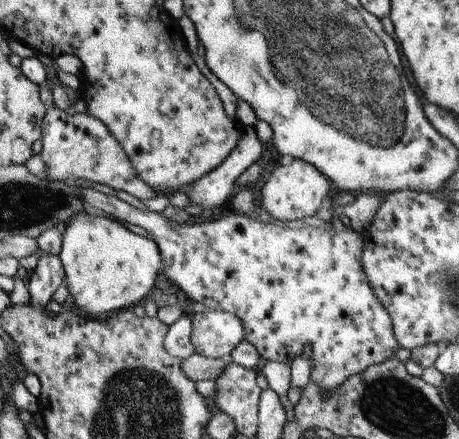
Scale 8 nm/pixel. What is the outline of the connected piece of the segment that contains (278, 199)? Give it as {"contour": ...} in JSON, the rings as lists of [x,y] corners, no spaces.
{"contour":[[[294,159],[289,165],[274,168],[260,190],[260,202],[266,212],[280,222],[294,222],[318,212],[320,204],[330,194],[330,182],[325,173],[305,160]]]}

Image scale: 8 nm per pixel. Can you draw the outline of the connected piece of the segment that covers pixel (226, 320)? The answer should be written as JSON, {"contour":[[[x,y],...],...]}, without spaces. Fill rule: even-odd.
{"contour":[[[230,312],[194,313],[191,322],[192,346],[206,358],[228,359],[246,336],[242,320]]]}

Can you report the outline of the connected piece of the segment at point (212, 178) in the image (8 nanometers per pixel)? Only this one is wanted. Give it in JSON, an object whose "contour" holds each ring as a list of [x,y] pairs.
{"contour":[[[246,126],[246,134],[238,140],[238,147],[230,156],[208,175],[192,183],[187,194],[190,204],[208,212],[224,204],[235,192],[234,184],[240,174],[260,159],[262,145],[255,127]]]}

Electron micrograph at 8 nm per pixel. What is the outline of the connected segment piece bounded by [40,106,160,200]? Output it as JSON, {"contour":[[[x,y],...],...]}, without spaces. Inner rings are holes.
{"contour":[[[53,106],[44,120],[41,142],[40,156],[47,167],[44,174],[50,180],[73,183],[81,178],[92,184],[94,182],[94,184],[112,186],[114,190],[128,192],[140,200],[153,199],[160,195],[138,176],[133,162],[125,153],[122,145],[114,138],[104,122],[92,114],[83,111],[68,114]]]}

